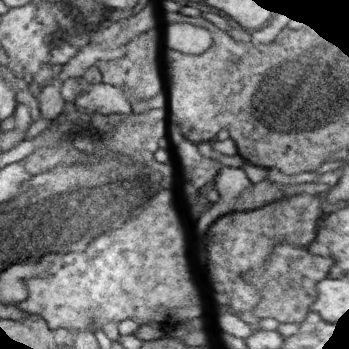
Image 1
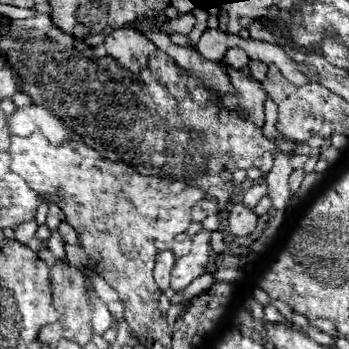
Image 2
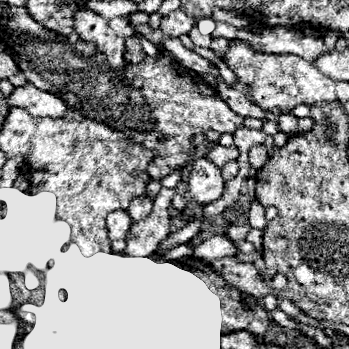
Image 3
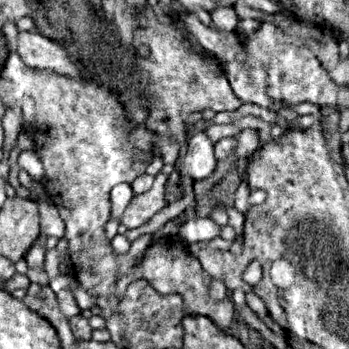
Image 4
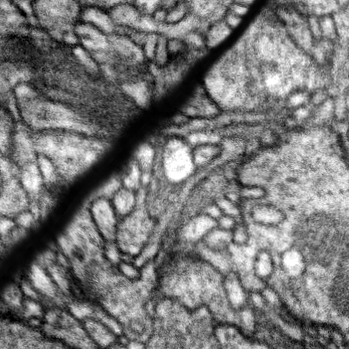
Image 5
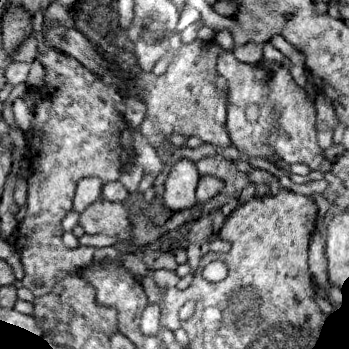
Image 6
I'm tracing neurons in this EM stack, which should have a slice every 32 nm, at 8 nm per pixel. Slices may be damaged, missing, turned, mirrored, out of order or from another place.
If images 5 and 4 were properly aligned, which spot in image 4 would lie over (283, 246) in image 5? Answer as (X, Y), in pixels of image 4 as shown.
(275, 254)

